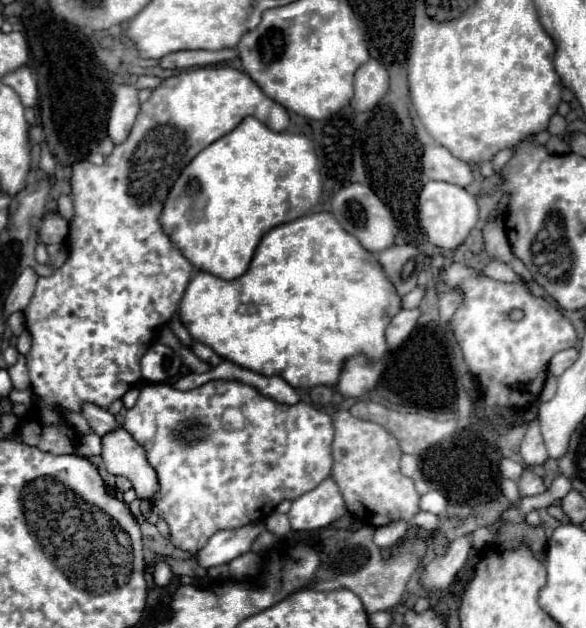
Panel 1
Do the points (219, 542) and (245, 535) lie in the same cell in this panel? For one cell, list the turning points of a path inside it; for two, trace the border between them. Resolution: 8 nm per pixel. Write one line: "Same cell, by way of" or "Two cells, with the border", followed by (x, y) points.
Same cell, by way of (217, 542), (218, 550)

